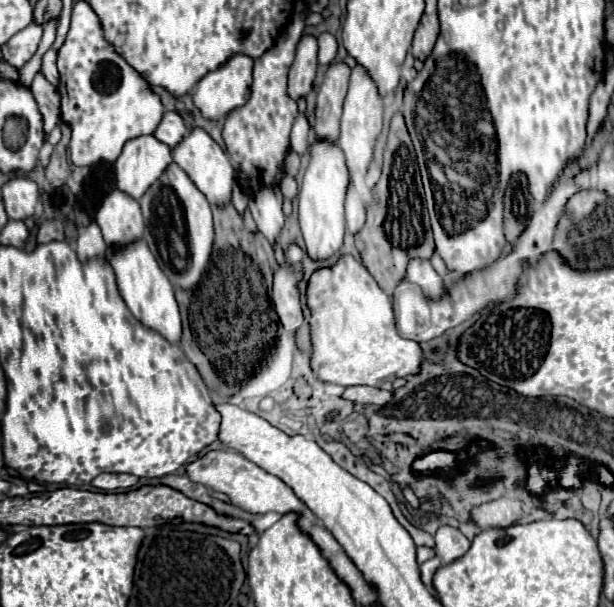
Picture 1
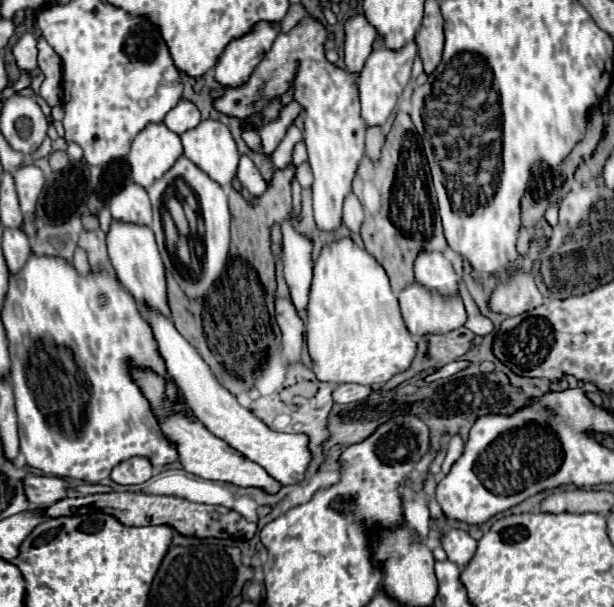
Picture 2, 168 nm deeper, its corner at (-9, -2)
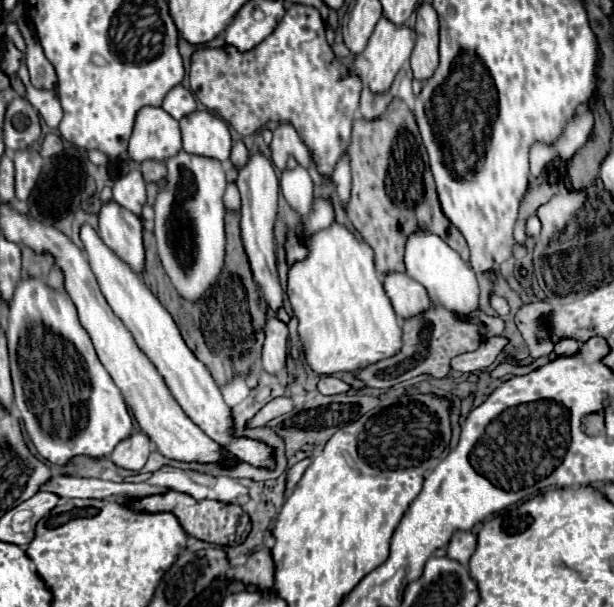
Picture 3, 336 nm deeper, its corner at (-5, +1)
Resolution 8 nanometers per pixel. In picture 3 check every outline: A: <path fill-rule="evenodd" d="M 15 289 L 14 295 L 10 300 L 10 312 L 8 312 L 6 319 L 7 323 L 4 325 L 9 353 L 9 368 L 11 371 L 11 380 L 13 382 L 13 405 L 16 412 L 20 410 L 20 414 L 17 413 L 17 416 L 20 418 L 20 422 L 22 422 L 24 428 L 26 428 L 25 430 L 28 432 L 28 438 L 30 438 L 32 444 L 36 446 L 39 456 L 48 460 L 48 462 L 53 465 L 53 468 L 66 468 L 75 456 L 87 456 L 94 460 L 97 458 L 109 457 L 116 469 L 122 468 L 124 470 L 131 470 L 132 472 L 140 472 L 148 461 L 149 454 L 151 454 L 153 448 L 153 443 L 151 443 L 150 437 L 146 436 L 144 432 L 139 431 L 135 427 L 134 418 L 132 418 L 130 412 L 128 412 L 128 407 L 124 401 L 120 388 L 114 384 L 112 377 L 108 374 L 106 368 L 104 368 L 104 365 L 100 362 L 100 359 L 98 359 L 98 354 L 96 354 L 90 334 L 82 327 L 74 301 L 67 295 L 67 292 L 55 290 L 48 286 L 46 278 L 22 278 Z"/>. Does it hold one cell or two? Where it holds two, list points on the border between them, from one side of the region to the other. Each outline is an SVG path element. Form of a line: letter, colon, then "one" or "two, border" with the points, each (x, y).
A: two, border (137, 429), (126, 439), (123, 439), (111, 451), (109, 456)

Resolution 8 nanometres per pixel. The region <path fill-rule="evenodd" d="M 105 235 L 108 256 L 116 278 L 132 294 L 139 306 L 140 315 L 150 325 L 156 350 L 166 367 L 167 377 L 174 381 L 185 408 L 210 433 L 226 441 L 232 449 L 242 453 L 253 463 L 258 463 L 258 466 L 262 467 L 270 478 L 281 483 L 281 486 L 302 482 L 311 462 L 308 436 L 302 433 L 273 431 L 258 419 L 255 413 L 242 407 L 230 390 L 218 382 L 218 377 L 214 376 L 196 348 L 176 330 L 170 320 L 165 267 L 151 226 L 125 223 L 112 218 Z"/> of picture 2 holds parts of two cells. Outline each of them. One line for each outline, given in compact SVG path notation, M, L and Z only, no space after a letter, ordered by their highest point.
M112 218L109 229L105 232L108 256L116 272L116 278L124 286L137 304L148 305L170 316L167 303L165 267L158 251L151 226L137 223L125 223Z
M148 305L138 306L140 315L151 327L155 347L166 367L167 377L174 381L183 405L195 420L200 421L210 433L226 441L232 449L242 453L253 463L258 463L281 486L302 482L311 462L308 436L269 429L266 423L258 419L255 413L242 407L230 390L218 382L218 377L214 376L196 348L176 330L169 317Z

